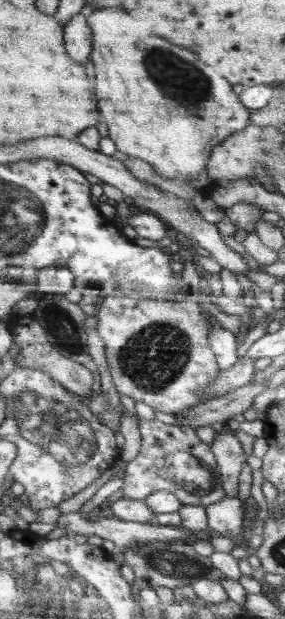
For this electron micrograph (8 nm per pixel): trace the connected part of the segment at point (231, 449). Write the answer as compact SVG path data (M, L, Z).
M221 428L216 432L213 452L216 454L217 464L220 465L221 478L224 481L226 498L238 498L237 484L239 484L239 470L243 468L245 456L241 444L235 440L233 432Z

